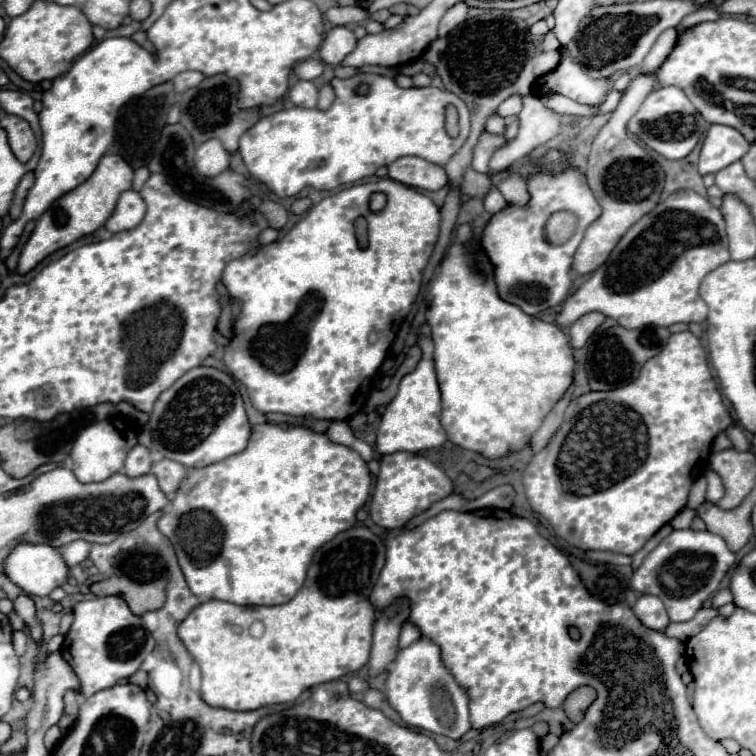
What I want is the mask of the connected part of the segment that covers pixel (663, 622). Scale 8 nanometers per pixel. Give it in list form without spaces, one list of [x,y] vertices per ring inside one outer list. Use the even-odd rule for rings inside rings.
[[[643,594],[637,604],[633,606],[637,618],[647,624],[647,628],[651,630],[665,630],[667,624],[669,624],[669,616],[667,616],[667,610],[663,606],[663,602],[657,598],[657,596],[651,596],[651,594]]]

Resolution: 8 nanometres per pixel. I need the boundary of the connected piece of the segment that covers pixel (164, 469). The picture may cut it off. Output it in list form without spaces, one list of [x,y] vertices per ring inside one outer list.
[[[167,458],[155,462],[153,468],[151,468],[151,472],[157,476],[159,486],[161,486],[161,490],[163,490],[167,496],[173,496],[173,494],[179,490],[181,482],[183,482],[183,480],[187,478],[187,474],[189,474],[189,470],[187,470],[183,464],[173,462],[173,460],[167,460]]]

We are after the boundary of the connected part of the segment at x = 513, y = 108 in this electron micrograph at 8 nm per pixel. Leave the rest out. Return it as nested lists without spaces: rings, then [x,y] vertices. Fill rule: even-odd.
[[[511,96],[511,100],[505,100],[499,108],[497,108],[497,116],[501,118],[507,118],[507,116],[513,116],[517,114],[521,108],[521,96]]]

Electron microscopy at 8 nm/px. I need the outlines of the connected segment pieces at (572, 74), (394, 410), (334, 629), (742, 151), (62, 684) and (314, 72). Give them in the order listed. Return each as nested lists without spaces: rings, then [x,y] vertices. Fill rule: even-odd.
[[[563,54],[559,66],[537,78],[533,94],[563,94],[579,104],[599,104],[609,92],[611,78],[591,78],[579,64],[575,64],[567,54]]]
[[[419,334],[417,344],[423,356],[419,364],[415,366],[415,370],[401,378],[397,396],[389,402],[389,406],[385,408],[381,416],[381,424],[377,428],[377,452],[379,454],[393,454],[399,450],[407,450],[407,452],[433,450],[433,448],[439,448],[447,440],[445,430],[439,422],[441,394],[439,394],[437,378],[435,378],[435,368],[433,368],[433,340],[431,336]]]
[[[353,526],[317,550],[303,588],[287,604],[243,608],[209,600],[193,608],[177,636],[201,668],[201,698],[213,708],[235,712],[291,704],[311,686],[341,680],[363,668],[375,620],[369,592],[383,564],[381,536]],[[255,622],[263,626],[259,636],[251,634]]]
[[[711,124],[701,146],[699,174],[715,174],[735,160],[741,160],[747,154],[749,146],[751,144],[735,128],[725,124]]]
[[[47,654],[45,662],[35,670],[33,696],[63,696],[67,690],[79,692],[79,678],[61,658],[61,654]]]
[[[303,60],[295,66],[295,74],[299,80],[317,80],[325,70],[325,64],[321,60]]]

